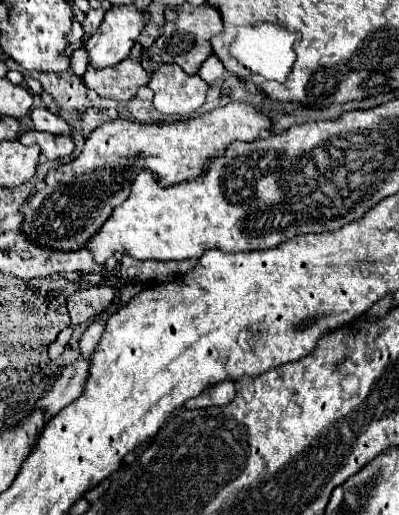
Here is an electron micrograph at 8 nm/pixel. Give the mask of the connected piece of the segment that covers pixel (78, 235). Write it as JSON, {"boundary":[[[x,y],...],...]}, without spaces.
{"boundary":[[[229,102],[203,116],[169,124],[141,124],[133,120],[105,122],[91,132],[77,160],[45,176],[45,188],[31,196],[23,210],[23,230],[31,240],[49,248],[83,248],[113,208],[129,196],[135,172],[149,170],[161,186],[195,178],[195,174],[201,174],[207,158],[221,156],[233,140],[257,140],[259,132],[271,130],[273,124],[269,116],[247,102]]]}

